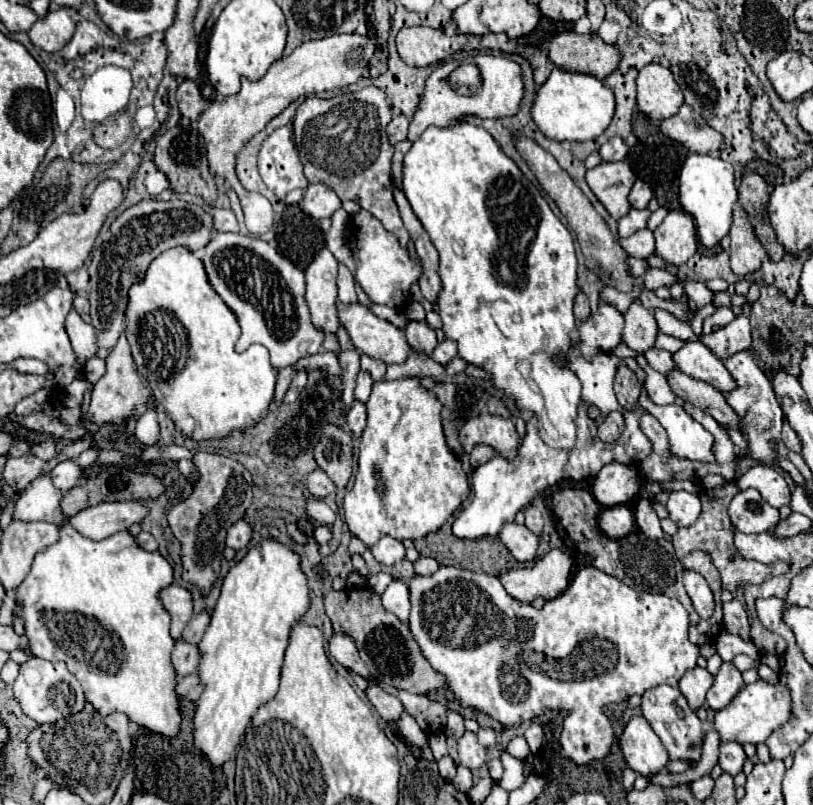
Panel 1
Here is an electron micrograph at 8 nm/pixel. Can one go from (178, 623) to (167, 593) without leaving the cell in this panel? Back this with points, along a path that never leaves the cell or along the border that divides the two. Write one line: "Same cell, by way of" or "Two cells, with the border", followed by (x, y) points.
Same cell, by way of (171, 608)

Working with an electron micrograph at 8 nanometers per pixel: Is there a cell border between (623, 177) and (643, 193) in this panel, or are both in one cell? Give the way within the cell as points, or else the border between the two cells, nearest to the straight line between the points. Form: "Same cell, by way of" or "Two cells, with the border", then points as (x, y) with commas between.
Two cells, with the border (631, 209), (628, 195), (630, 194), (630, 191), (632, 190), (632, 187), (634, 186), (634, 183), (637, 181), (637, 179)

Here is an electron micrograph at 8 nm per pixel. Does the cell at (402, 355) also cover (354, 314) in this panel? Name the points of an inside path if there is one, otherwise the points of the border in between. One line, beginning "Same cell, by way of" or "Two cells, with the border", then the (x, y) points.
Same cell, by way of (386, 328), (364, 321)

